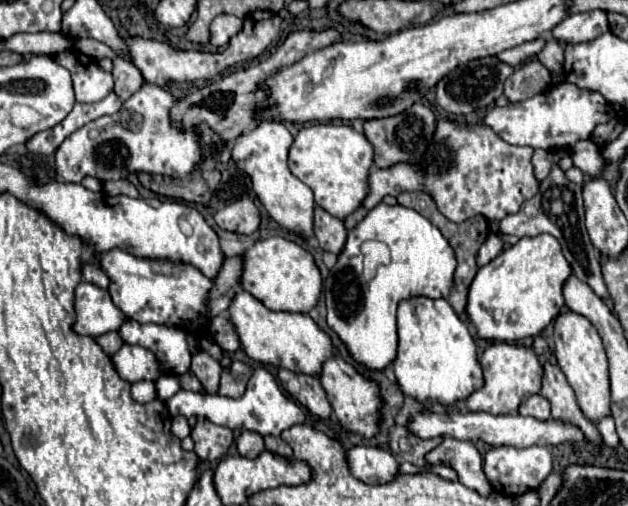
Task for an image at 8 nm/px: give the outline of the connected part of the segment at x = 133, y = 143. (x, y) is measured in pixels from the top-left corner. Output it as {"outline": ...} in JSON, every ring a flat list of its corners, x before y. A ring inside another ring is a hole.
{"outline":[[144,83,138,93,122,103,114,115,104,115,64,139,56,151,56,177,66,183,80,183,86,175,100,181,124,179,132,171,188,177,202,165,202,149,194,131,180,131,170,125,170,107,176,99,158,85]]}

